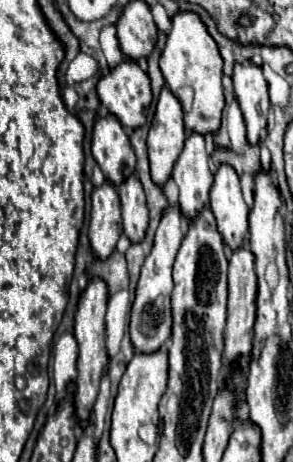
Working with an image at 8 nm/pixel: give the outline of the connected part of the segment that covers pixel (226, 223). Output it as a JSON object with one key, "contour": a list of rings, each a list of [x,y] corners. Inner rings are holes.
{"contour":[[[219,165],[215,181],[211,185],[209,207],[217,219],[219,233],[229,249],[237,249],[245,243],[247,233],[247,205],[243,201],[239,175],[231,165]]]}

